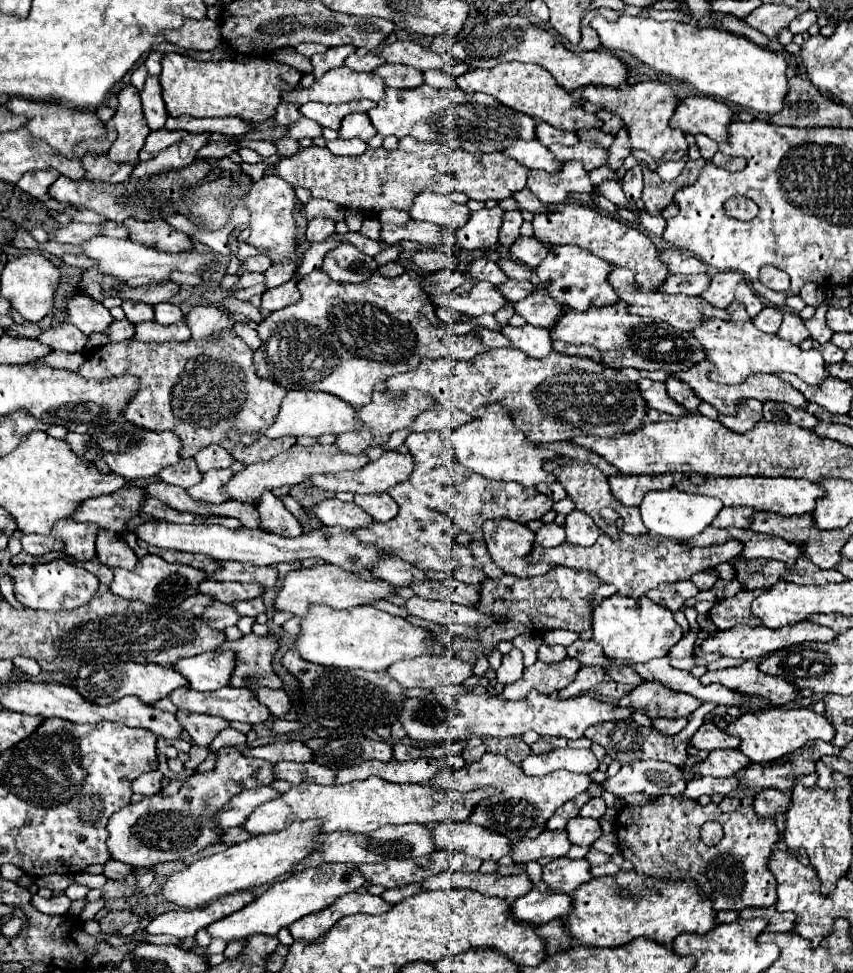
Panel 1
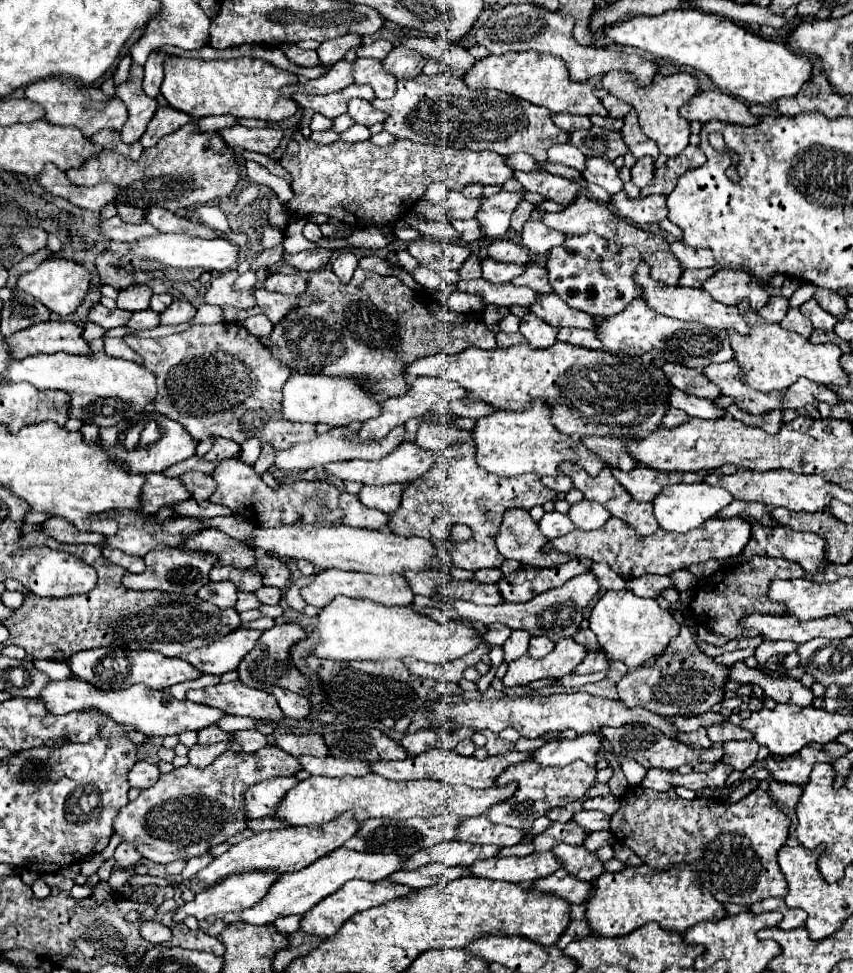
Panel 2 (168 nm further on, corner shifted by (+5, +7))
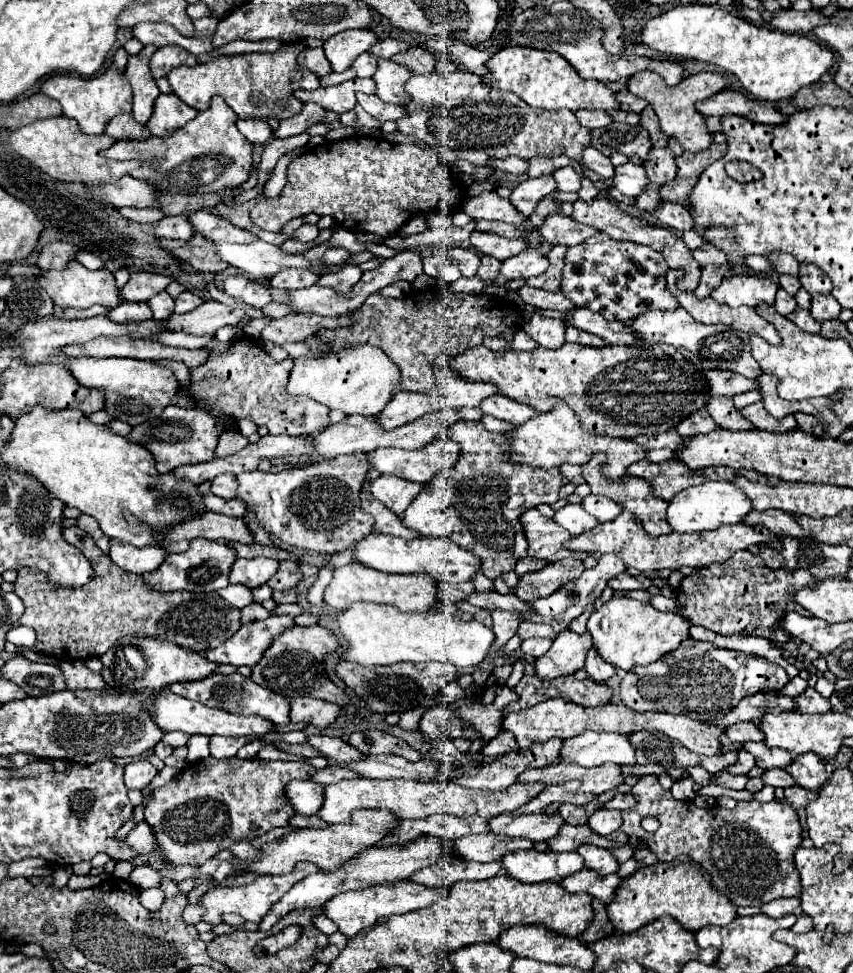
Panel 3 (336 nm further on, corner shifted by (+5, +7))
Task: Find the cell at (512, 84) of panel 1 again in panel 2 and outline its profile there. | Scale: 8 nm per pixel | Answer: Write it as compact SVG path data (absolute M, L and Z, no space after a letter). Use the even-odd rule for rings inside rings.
M534 51L528 53L506 53L500 57L484 57L470 67L464 75L464 83L470 89L496 89L508 95L526 99L534 105L542 105L552 113L572 113L572 115L602 115L608 111L602 107L600 99L594 95L594 89L588 83L574 83L568 79L568 71L562 65L562 59L554 55L540 55Z

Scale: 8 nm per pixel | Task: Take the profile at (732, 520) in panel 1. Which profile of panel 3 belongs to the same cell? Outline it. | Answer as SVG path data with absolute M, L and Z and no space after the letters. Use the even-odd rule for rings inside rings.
M768 509L764 513L762 511L752 511L744 521L748 525L762 525L778 537L782 537L782 535L792 535L794 539L810 537L808 531L802 531L802 527L798 527L796 515L790 515L786 511L774 511L774 509Z

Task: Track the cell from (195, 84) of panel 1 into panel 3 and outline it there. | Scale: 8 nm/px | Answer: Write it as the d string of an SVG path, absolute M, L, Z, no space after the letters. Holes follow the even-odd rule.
M304 41L286 43L276 53L246 53L246 55L222 55L208 63L200 63L196 67L178 67L168 73L168 81L172 85L172 93L176 93L184 103L202 111L210 105L214 95L224 97L230 109L240 119L288 119L302 111L304 103L294 97L298 89L314 90L320 85L320 79L298 65L296 57L304 49Z

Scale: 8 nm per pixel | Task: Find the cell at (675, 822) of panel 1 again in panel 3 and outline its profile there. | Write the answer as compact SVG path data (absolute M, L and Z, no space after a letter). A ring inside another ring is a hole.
M644 775L632 787L636 807L622 813L622 831L636 835L648 843L658 861L672 861L678 855L688 855L710 875L714 887L734 905L762 907L778 897L798 897L802 885L794 867L794 851L802 843L802 827L796 811L782 801L740 801L732 811L710 807L700 809L692 801L678 801L670 791L662 789L656 775ZM642 817L656 817L660 829L646 833L640 827Z

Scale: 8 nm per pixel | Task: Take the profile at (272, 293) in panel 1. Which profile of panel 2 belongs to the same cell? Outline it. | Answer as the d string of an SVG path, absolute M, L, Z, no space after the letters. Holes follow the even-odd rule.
M272 275L264 281L266 291L276 291L282 295L302 295L306 289L304 275Z

